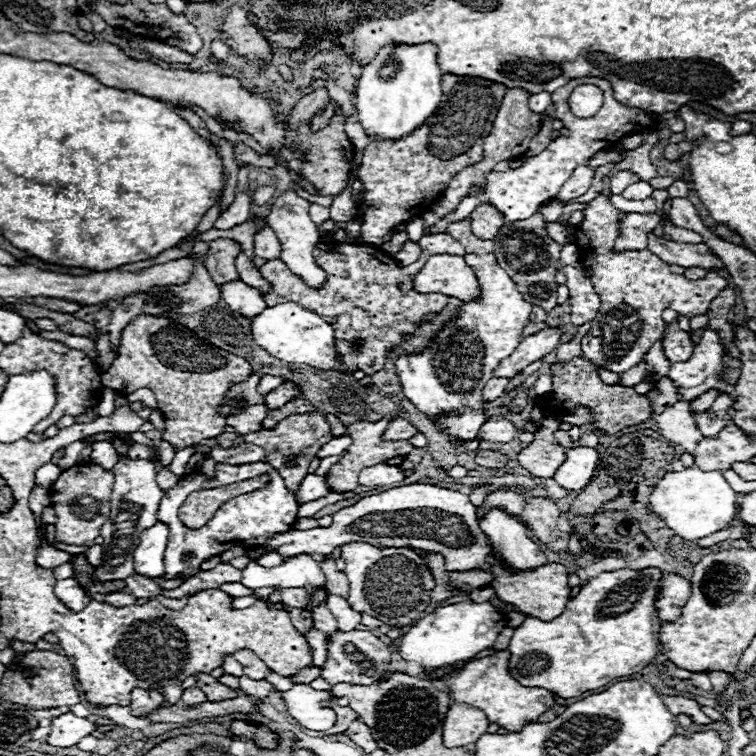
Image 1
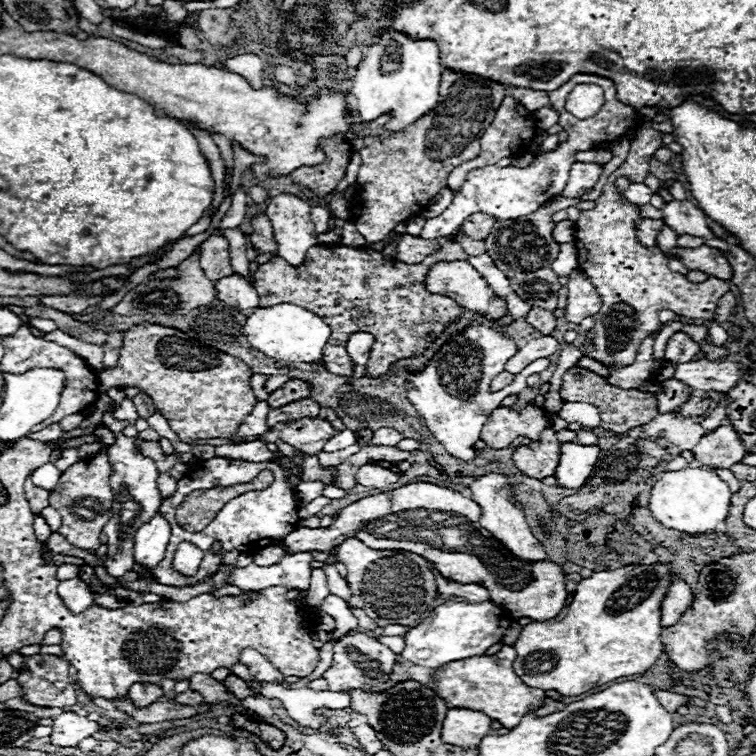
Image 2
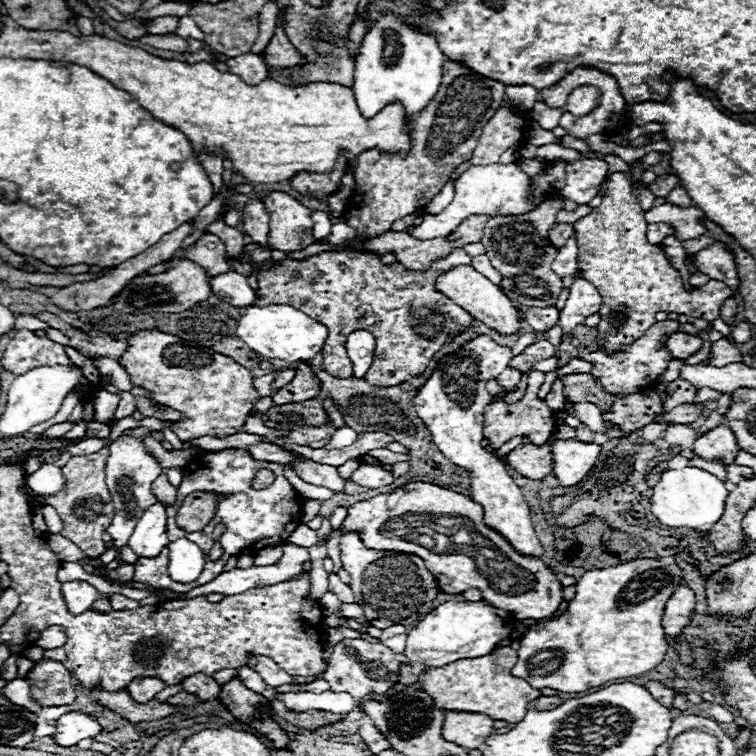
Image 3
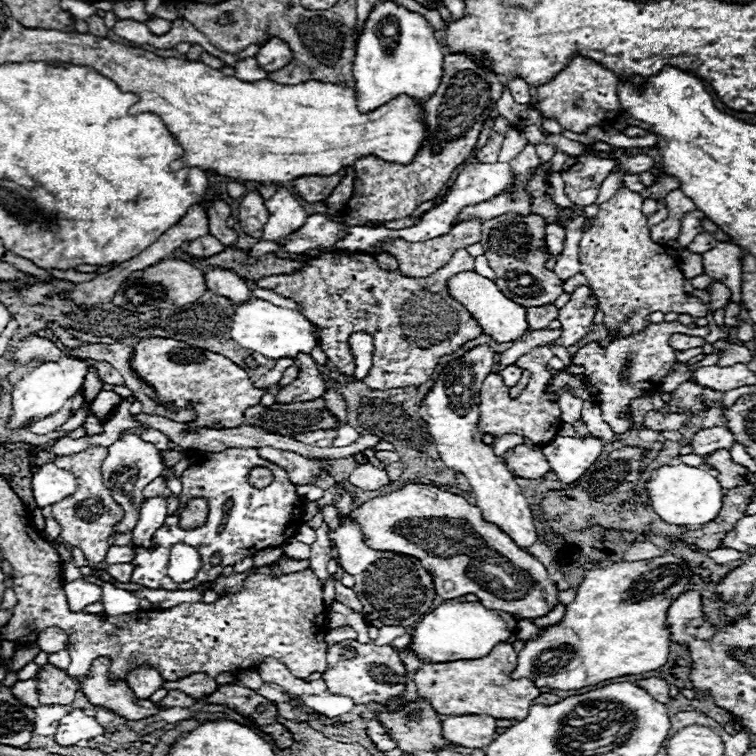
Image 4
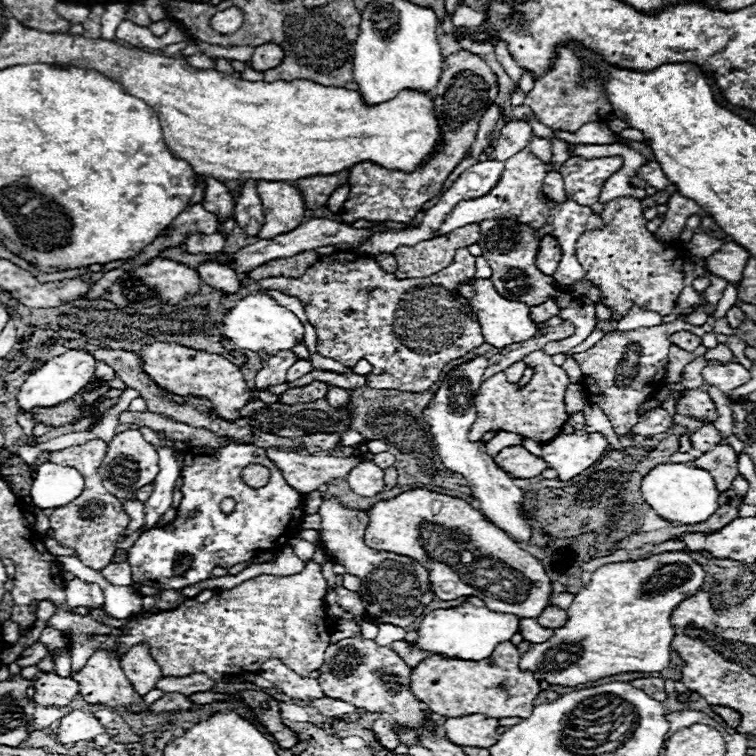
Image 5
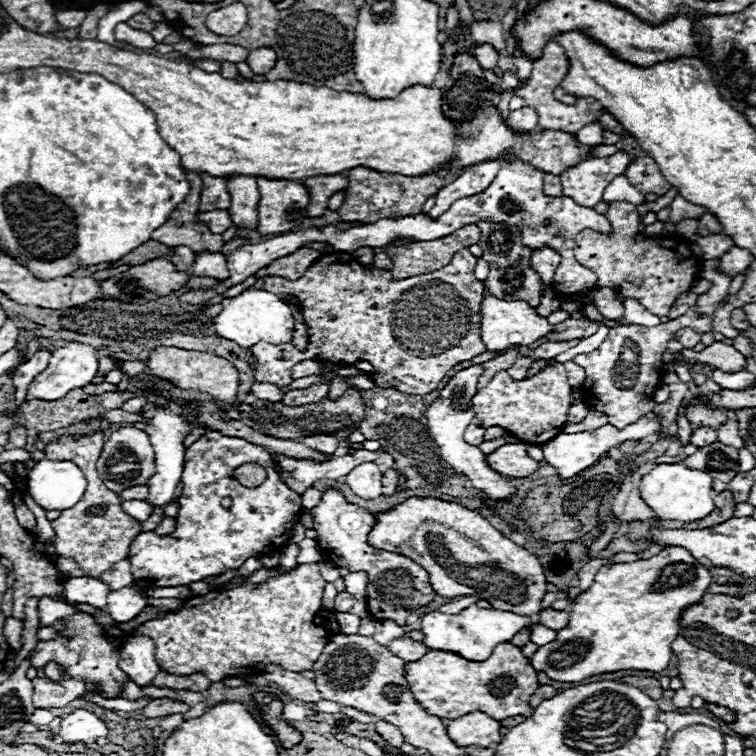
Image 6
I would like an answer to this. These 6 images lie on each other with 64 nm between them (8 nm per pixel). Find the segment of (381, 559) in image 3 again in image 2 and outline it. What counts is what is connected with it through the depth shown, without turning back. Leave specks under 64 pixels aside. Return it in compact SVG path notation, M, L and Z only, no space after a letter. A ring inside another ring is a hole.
M348 538L338 546L338 560L348 568L346 580L352 592L348 606L362 608L378 626L416 626L436 596L436 576L430 562L414 552L374 550L356 538Z

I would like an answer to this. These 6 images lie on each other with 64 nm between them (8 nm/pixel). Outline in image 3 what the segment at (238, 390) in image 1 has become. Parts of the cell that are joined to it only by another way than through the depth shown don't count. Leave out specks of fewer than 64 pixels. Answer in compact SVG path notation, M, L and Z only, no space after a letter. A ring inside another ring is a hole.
M276 372L272 374L266 374L266 376L260 376L260 378L254 378L254 388L258 390L260 396L270 396L272 394L272 382L276 378Z

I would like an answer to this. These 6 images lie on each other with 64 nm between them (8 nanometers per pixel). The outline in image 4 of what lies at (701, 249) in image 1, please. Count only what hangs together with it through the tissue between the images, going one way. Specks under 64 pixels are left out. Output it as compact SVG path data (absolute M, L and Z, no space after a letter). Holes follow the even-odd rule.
M718 242L716 248L702 254L704 274L726 284L732 292L732 300L740 302L742 282L742 254L744 250L732 242Z

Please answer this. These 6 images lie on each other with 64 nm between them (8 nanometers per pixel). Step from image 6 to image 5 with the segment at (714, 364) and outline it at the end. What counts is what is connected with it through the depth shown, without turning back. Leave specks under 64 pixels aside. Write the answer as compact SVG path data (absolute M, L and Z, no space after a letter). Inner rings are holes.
M718 344L716 348L708 350L708 352L704 354L704 358L706 358L706 360L716 360L716 362L720 362L720 364L728 364L728 362L734 360L732 352L730 352L724 344Z

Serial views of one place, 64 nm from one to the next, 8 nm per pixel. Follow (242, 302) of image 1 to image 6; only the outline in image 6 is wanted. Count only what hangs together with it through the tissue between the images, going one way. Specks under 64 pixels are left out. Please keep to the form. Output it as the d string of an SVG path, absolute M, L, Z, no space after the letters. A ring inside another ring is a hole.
M200 252L200 254L196 254L196 260L190 266L190 272L194 276L210 276L218 282L222 282L230 276L228 266L226 266L226 256L222 256L222 252Z

